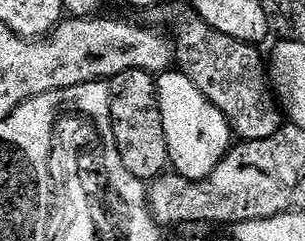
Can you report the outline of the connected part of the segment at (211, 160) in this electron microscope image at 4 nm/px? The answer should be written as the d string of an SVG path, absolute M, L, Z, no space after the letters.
M169 71L156 77L156 90L162 111L162 131L166 131L166 147L171 168L191 181L201 181L218 167L234 144L231 125L222 111L202 91L198 91L181 71Z

